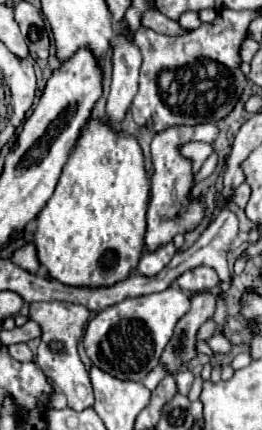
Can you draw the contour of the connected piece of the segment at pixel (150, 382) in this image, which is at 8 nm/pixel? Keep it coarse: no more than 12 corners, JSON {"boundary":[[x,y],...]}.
{"boundary":[[158,365],[144,379],[144,387],[154,391],[154,387],[164,379],[166,371]]}

